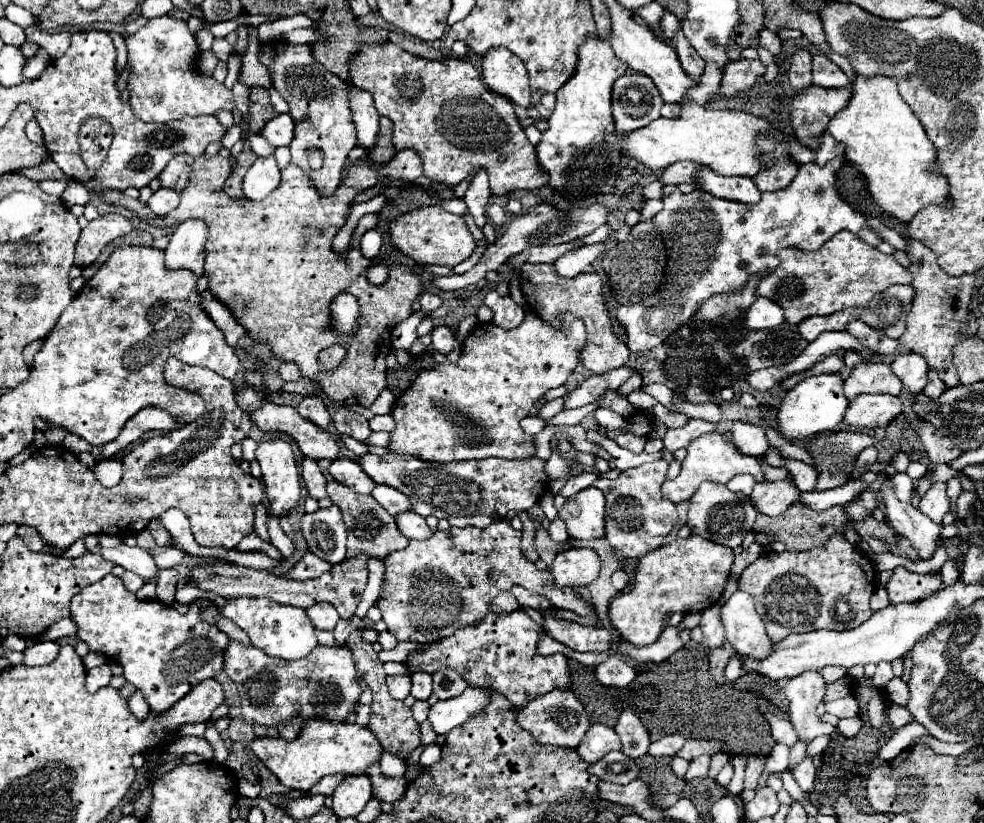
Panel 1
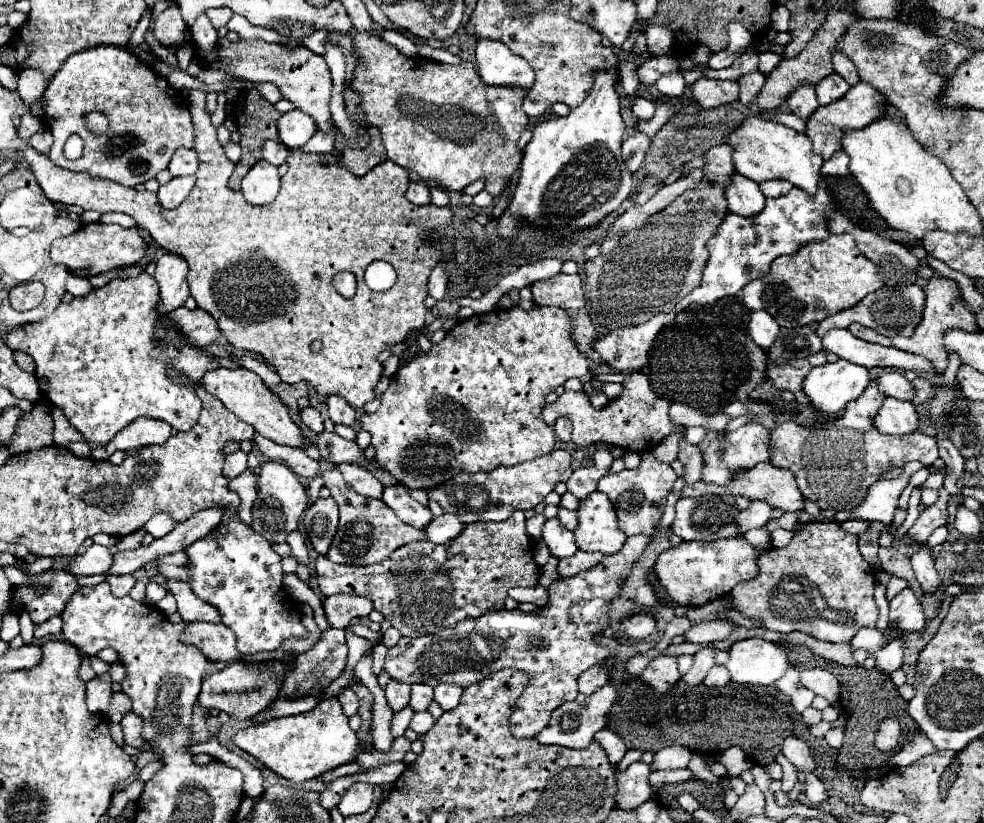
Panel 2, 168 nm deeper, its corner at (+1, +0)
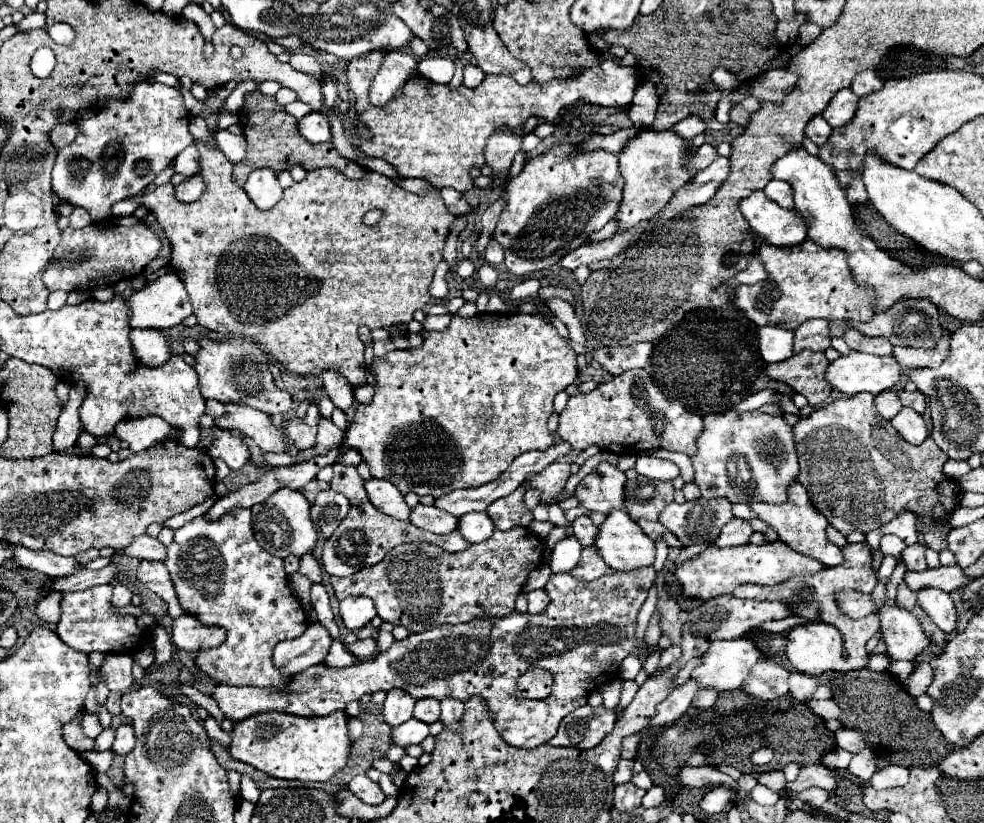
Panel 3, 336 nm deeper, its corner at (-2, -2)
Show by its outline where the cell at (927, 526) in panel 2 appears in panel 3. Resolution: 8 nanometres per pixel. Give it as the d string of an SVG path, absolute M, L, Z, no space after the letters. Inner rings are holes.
M920 537L920 541L916 545L910 545L910 547L904 549L902 559L904 559L908 571L924 571L924 569L928 569L926 559L924 559L924 551L926 549L928 547L924 545L924 537Z

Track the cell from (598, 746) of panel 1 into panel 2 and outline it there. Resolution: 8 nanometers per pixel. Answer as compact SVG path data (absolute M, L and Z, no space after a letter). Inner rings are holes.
M601 729L601 731L595 735L595 741L599 741L599 743L605 747L607 755L609 755L609 761L611 761L613 765L617 765L617 763L623 759L625 751L627 751L623 739L621 739L617 733L609 731L609 729Z

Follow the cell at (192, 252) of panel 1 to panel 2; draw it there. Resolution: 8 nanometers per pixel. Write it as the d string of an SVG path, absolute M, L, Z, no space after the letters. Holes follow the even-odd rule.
M165 253L163 257L157 259L157 269L153 277L159 285L159 303L157 303L159 315L167 315L185 305L189 297L185 275L187 275L187 267L179 255Z

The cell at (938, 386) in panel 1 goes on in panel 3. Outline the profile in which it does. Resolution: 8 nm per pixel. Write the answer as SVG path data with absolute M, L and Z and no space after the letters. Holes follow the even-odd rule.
M900 391L900 399L902 399L902 403L904 403L904 407L912 407L916 413L924 413L924 409L926 409L926 397L924 397L924 393L920 393L920 391Z

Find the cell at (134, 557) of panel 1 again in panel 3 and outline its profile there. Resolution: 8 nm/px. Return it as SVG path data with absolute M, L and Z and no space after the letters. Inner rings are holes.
M22 545L14 547L14 559L24 569L36 569L48 577L64 577L82 569L82 563L76 557L62 557L52 551L30 551Z

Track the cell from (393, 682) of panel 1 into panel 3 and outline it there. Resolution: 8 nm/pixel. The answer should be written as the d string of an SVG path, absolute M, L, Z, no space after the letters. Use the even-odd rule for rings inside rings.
M392 689L392 691L388 691L386 701L384 701L384 709L382 709L384 721L386 721L390 727L402 725L404 721L412 719L414 705L416 705L416 699L414 699L414 697L408 697L408 693L404 693L402 689Z

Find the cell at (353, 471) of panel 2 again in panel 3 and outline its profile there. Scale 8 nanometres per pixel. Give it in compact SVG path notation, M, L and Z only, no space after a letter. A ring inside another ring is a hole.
M368 479L364 483L366 487L366 493L368 493L368 499L370 503L380 509L382 513L386 515L392 515L396 519L402 519L402 521L408 521L408 513L410 513L410 507L406 505L402 493L396 489L396 485L392 485L390 481L384 481L384 479Z

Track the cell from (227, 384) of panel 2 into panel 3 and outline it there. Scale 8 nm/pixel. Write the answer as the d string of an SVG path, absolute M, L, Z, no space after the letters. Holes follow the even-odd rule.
M200 339L200 353L196 359L196 373L200 375L200 391L204 399L216 399L220 403L234 403L234 405L248 405L268 415L286 413L292 407L292 397L286 391L280 391L274 385L272 373L268 371L268 355L246 339L228 339L222 343Z

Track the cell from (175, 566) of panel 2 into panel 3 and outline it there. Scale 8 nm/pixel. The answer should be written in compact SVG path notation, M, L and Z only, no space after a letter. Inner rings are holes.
M140 535L136 537L136 541L132 541L126 549L124 549L126 555L132 555L132 557L140 557L140 559L150 559L150 561L164 561L166 557L166 547L158 541L158 539L152 539L148 535Z

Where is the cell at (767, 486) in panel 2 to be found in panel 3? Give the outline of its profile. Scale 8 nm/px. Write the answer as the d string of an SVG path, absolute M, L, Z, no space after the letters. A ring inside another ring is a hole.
M792 483L792 487L788 487L788 501L784 501L784 505L768 505L766 501L750 501L748 503L752 507L752 511L756 513L756 517L760 517L762 521L766 521L784 543L788 543L794 551L804 553L812 559L818 559L824 565L840 565L842 563L842 555L840 549L828 541L826 537L826 517L822 513L818 513L814 509L814 505L808 499L808 493L804 489L802 483Z

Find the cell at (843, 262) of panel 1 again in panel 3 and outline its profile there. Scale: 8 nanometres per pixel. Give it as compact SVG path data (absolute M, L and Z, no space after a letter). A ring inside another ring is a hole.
M806 239L798 245L776 247L764 243L758 249L760 259L768 271L768 279L756 285L742 285L736 291L736 305L756 325L780 325L782 329L796 329L808 319L872 319L872 289L856 285L852 281L852 269L848 269L848 255L842 249L820 247Z

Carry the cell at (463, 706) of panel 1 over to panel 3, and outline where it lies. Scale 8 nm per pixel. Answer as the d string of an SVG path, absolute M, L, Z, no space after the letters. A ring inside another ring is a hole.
M414 717L408 719L406 723L398 725L392 729L390 737L398 747L408 747L408 745L418 745L430 735L430 725L424 725L424 721L416 721Z

